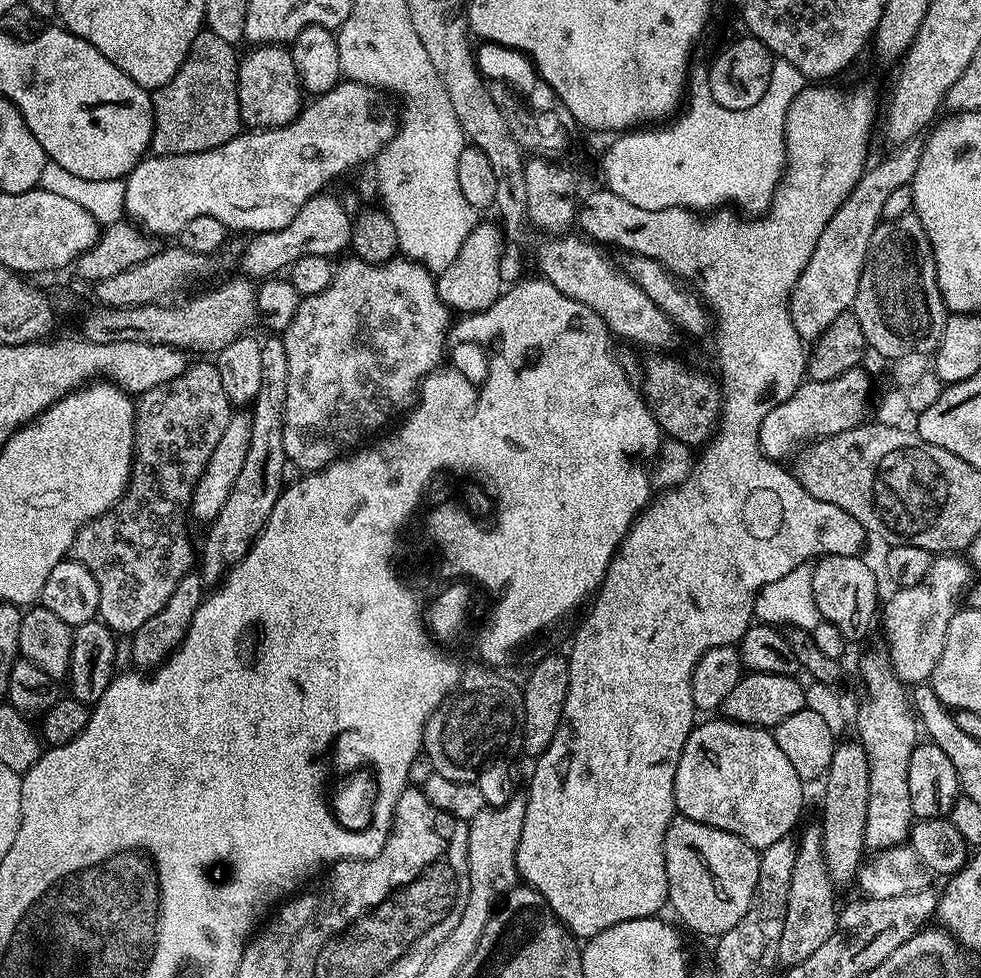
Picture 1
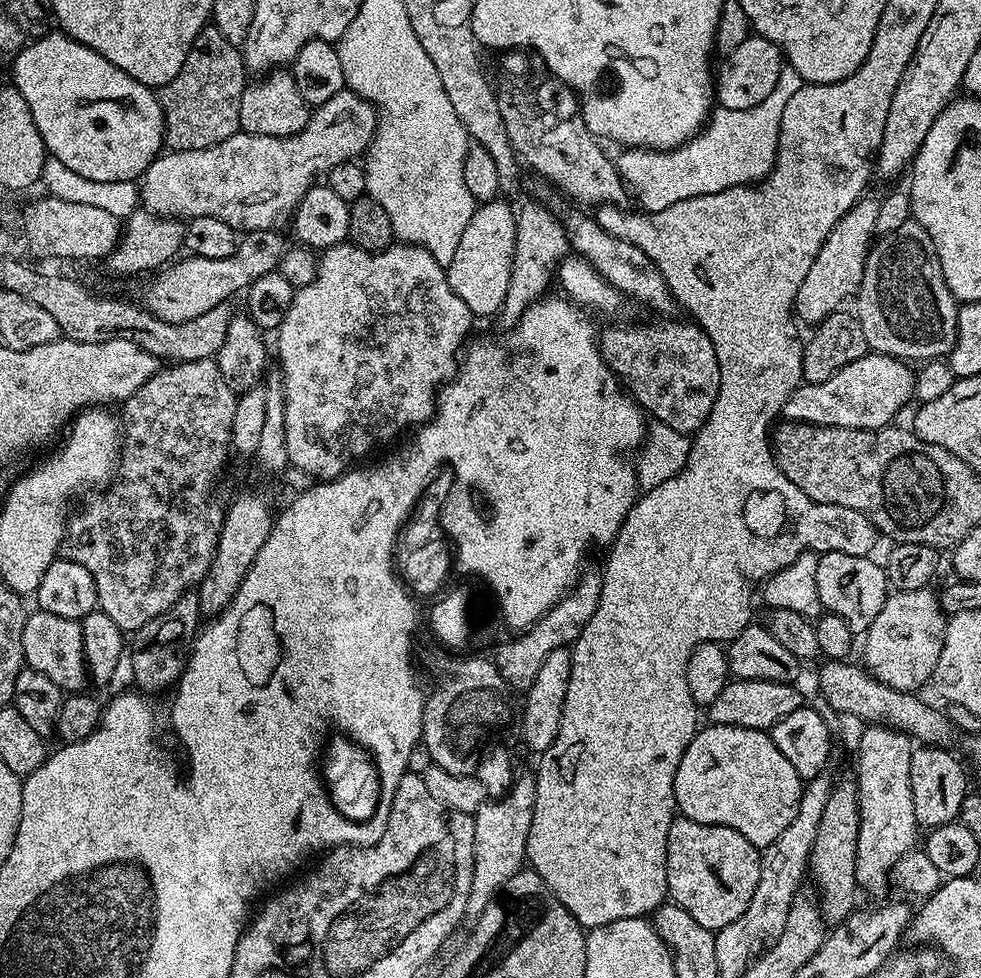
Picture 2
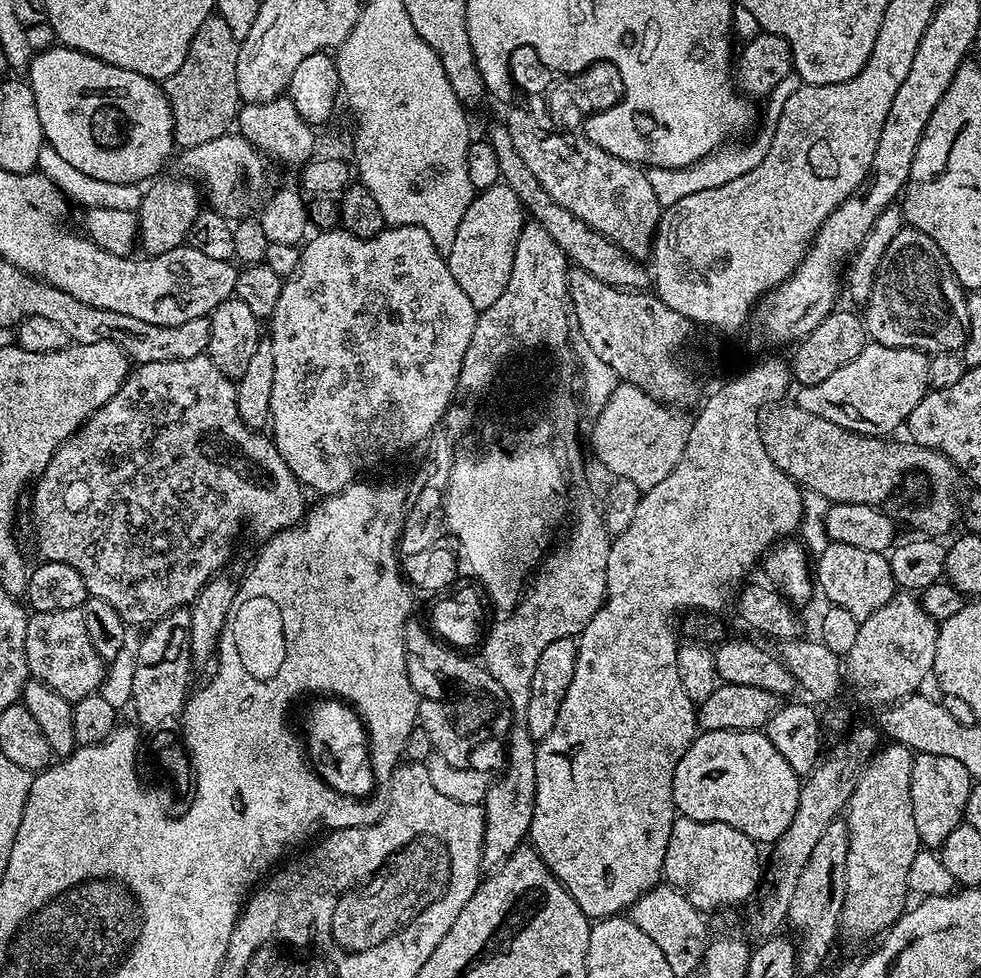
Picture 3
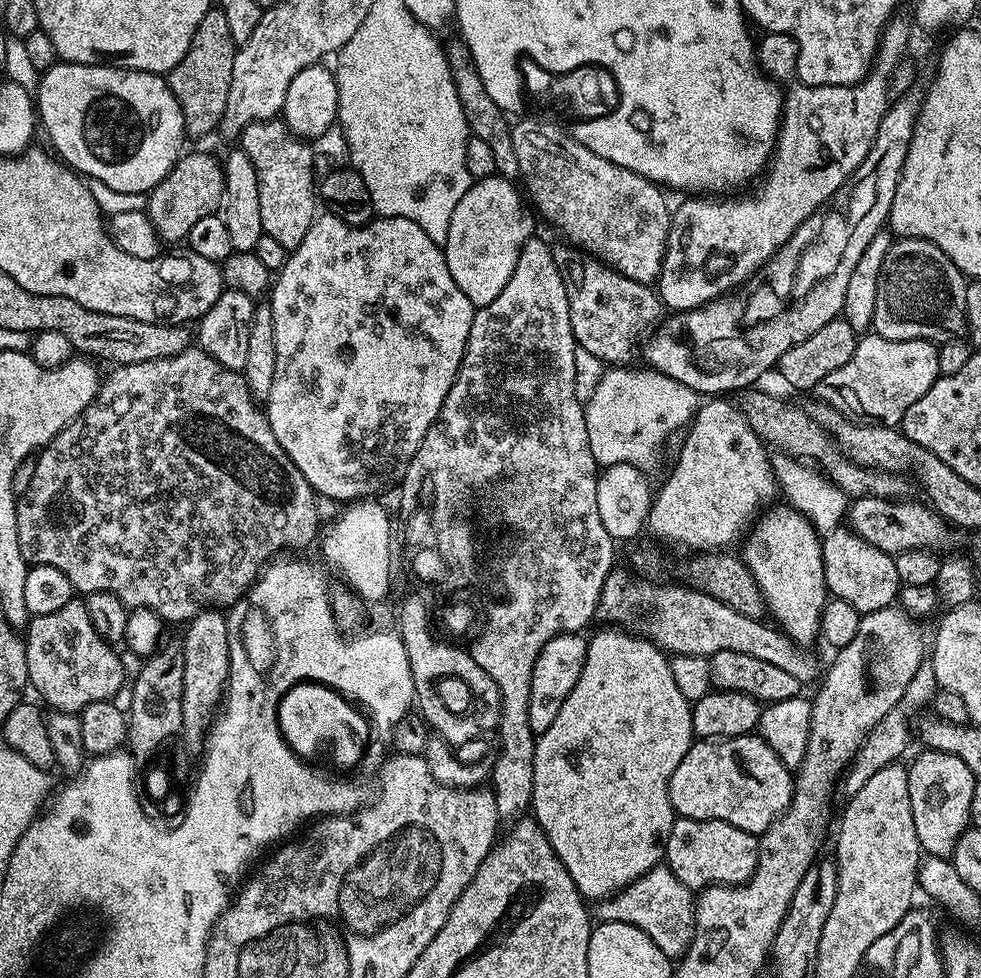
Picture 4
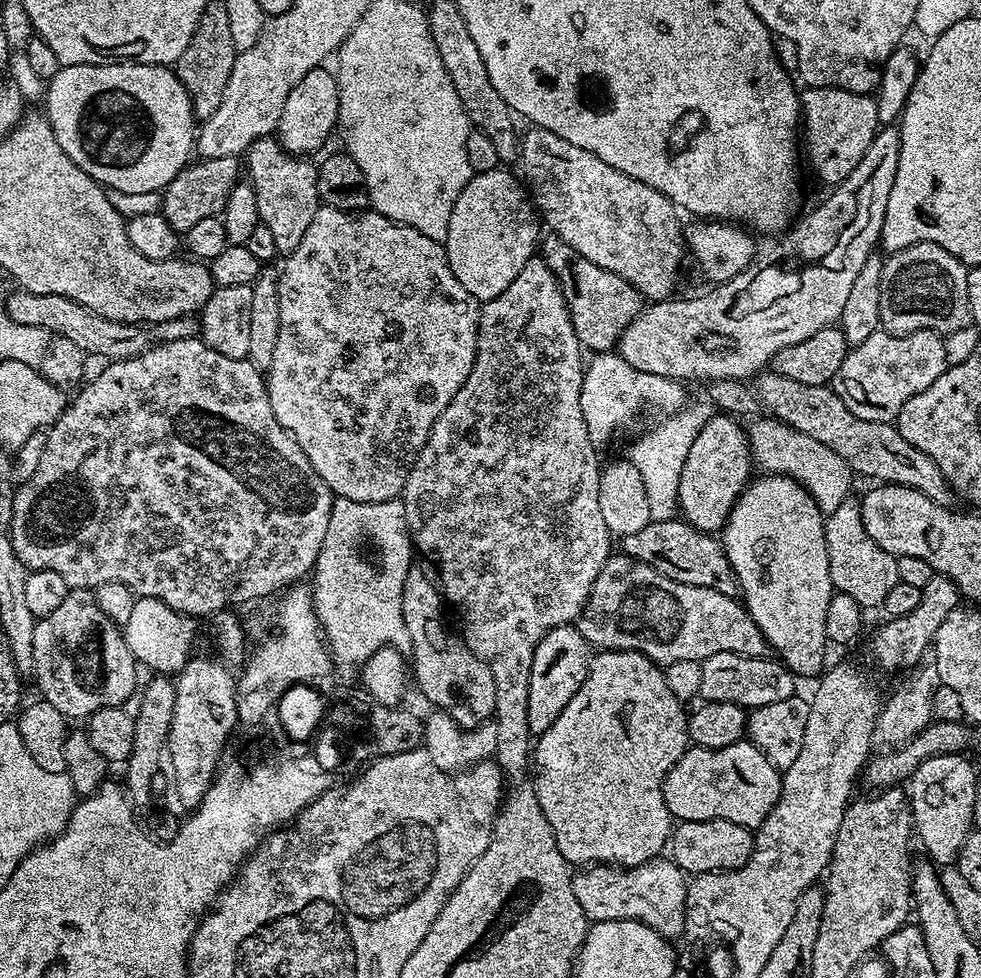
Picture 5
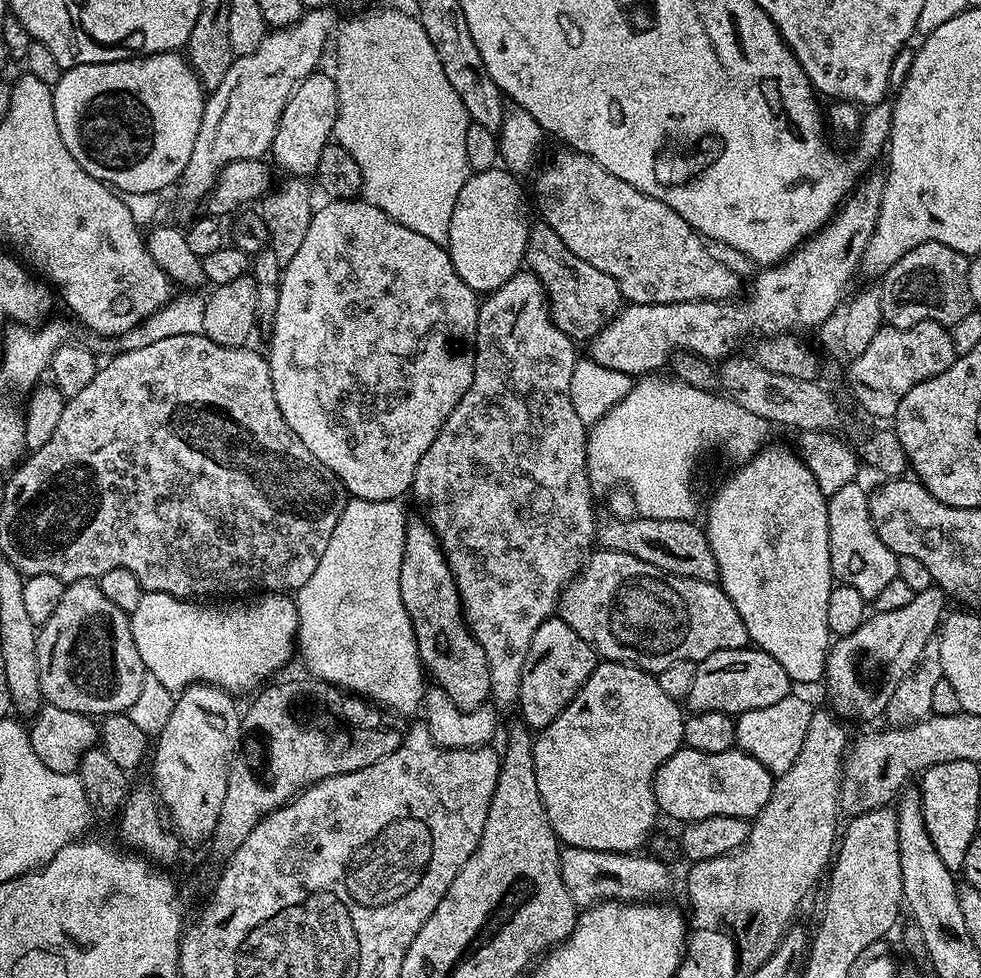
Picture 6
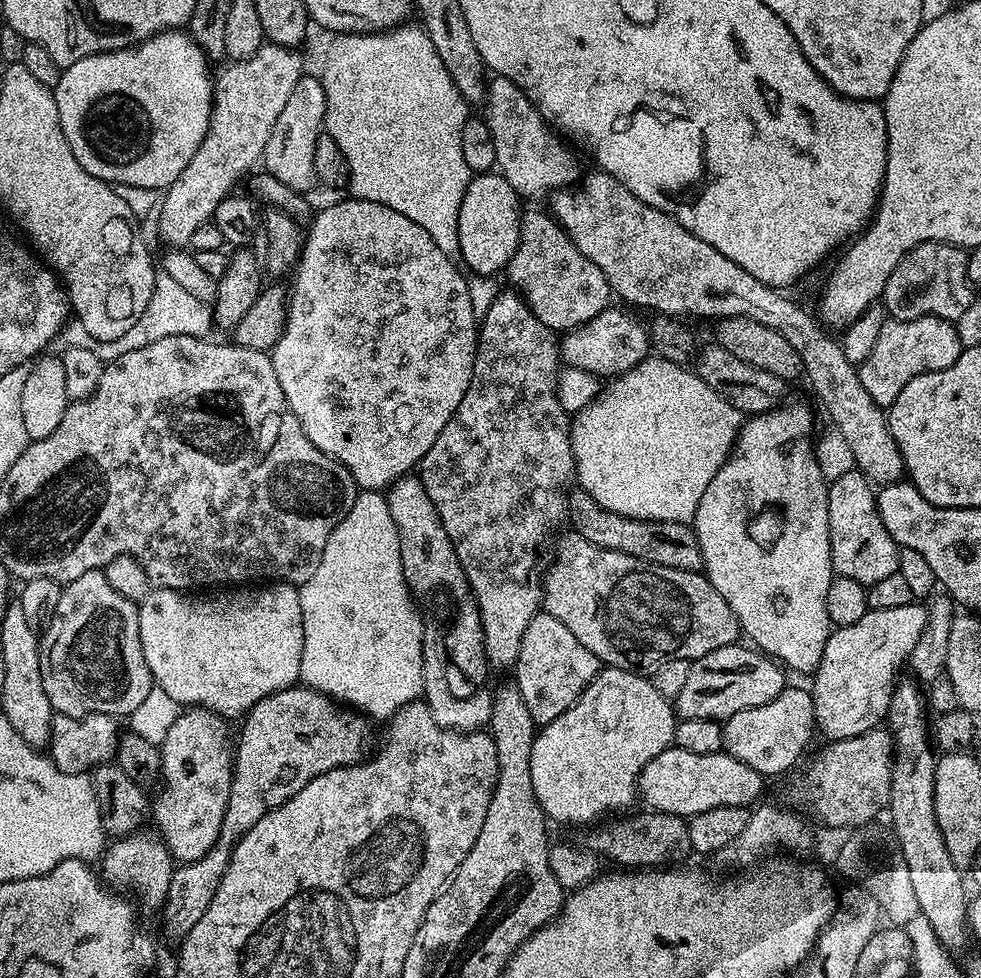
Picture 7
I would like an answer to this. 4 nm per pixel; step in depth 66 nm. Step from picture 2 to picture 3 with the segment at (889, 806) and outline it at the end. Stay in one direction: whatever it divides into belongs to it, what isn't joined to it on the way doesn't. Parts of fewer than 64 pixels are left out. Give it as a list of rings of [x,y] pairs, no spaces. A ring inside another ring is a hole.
[[[885,743],[866,766],[862,778],[858,778],[854,794],[850,794],[846,809],[850,850],[846,850],[846,902],[840,926],[843,935],[856,940],[887,932],[910,900],[908,867],[922,851],[918,829],[914,827],[914,802],[910,802],[913,759],[914,753],[906,745]]]

